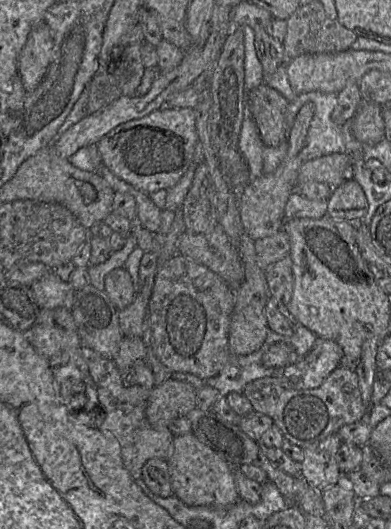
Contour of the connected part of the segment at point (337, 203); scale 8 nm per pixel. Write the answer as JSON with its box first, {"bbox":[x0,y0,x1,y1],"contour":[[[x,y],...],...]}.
{"bbox":[326,180,368,220],"contour":[[[355,180],[333,189],[327,203],[326,217],[334,220],[360,220],[368,211],[366,194]]]}

